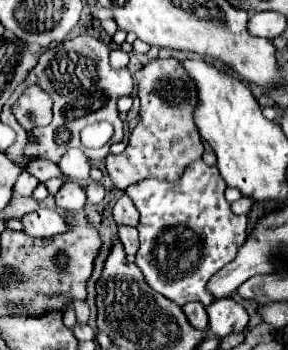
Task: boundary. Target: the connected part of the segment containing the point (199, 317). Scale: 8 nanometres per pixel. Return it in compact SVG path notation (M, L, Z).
M185 304L183 306L183 312L187 314L187 318L191 320L191 326L193 328L199 328L199 330L207 330L207 312L203 308L203 304Z

